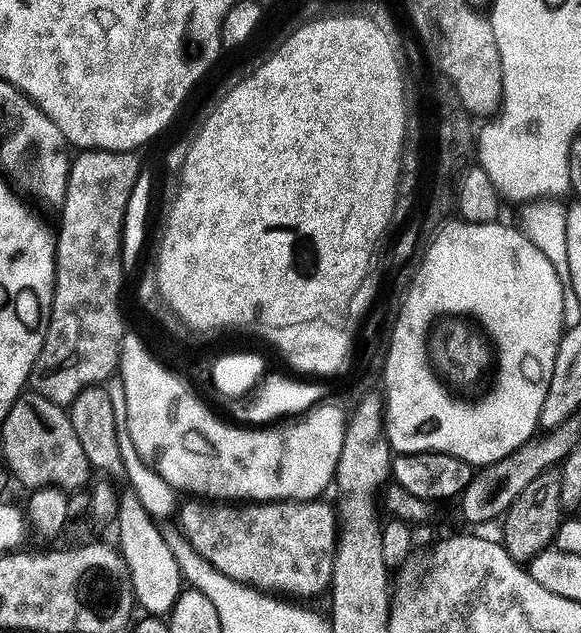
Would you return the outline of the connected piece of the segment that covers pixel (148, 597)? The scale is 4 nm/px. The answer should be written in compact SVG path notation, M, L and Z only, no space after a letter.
M133 491L119 496L118 550L125 559L130 588L135 602L149 616L164 617L170 614L184 589L182 569L175 559L173 546L167 543L161 531L155 526L155 518L143 507L142 498Z

